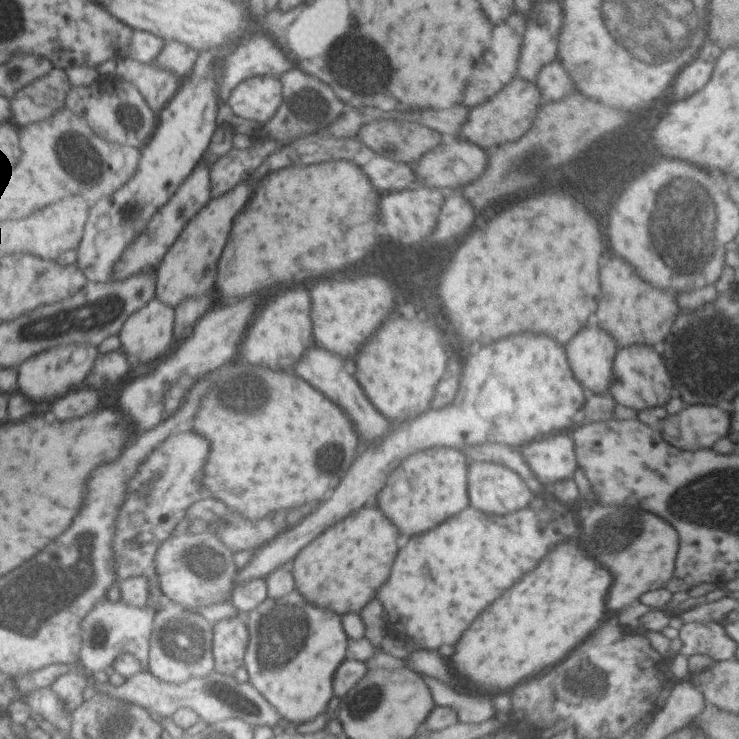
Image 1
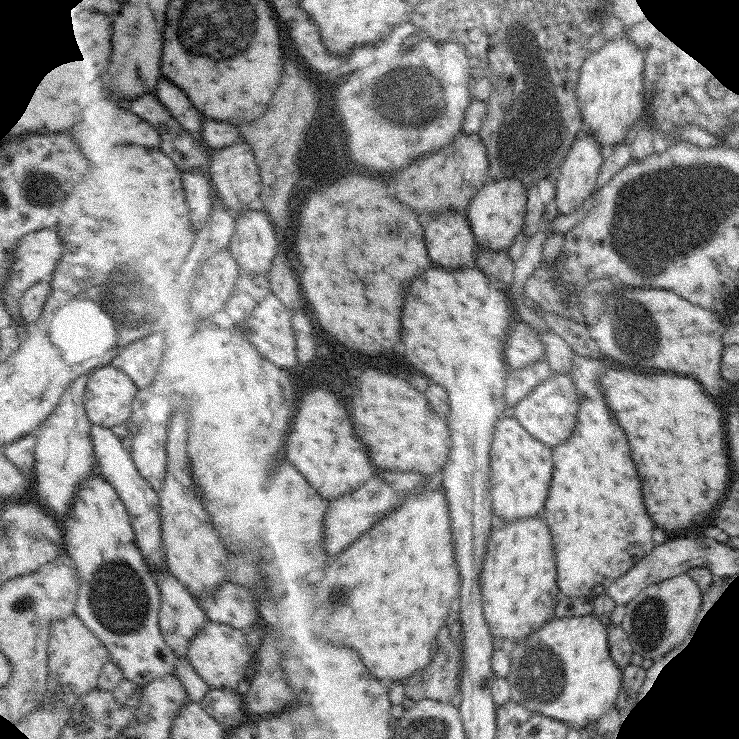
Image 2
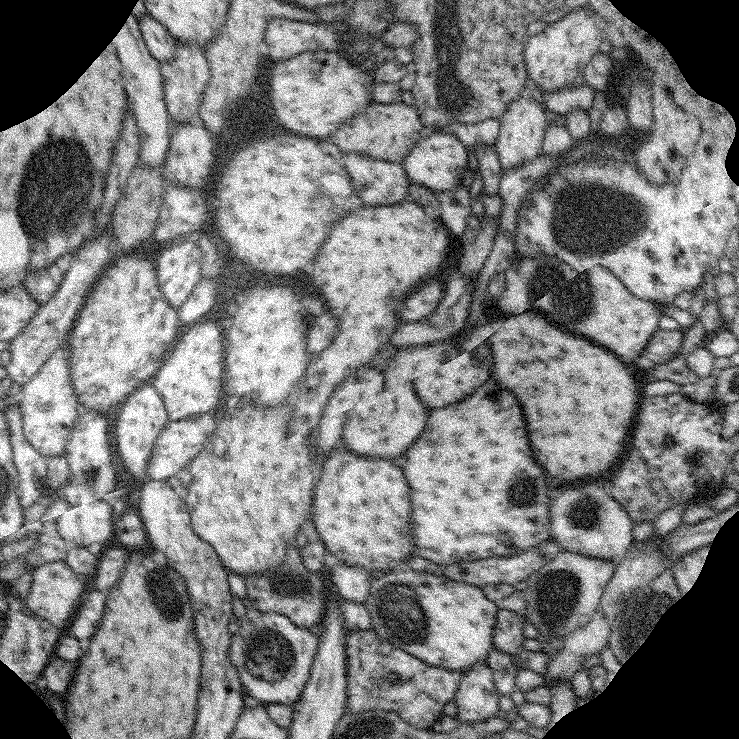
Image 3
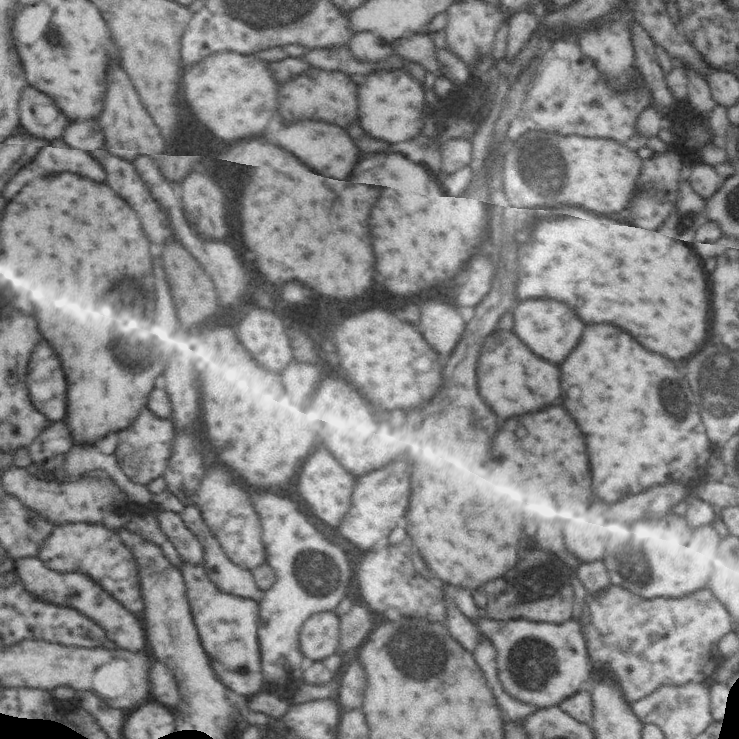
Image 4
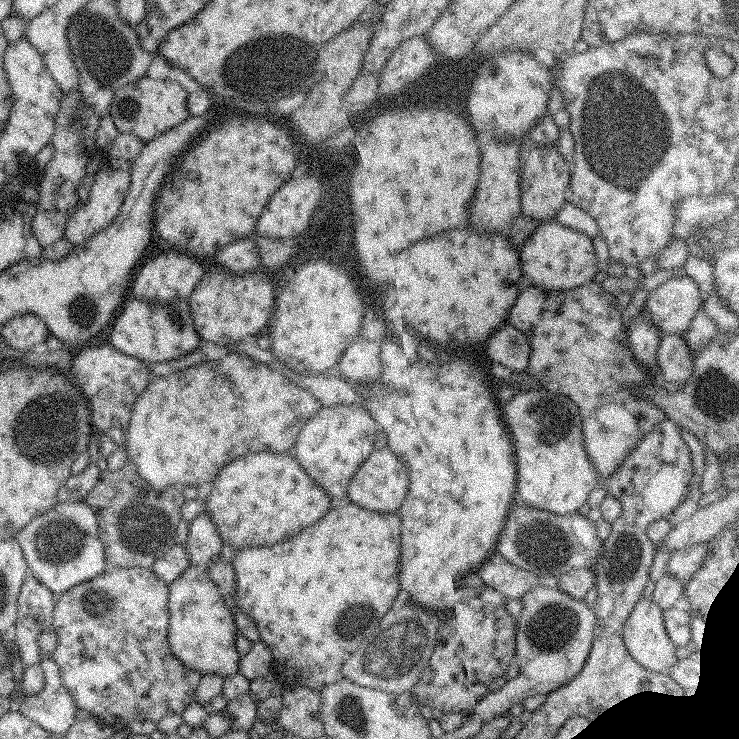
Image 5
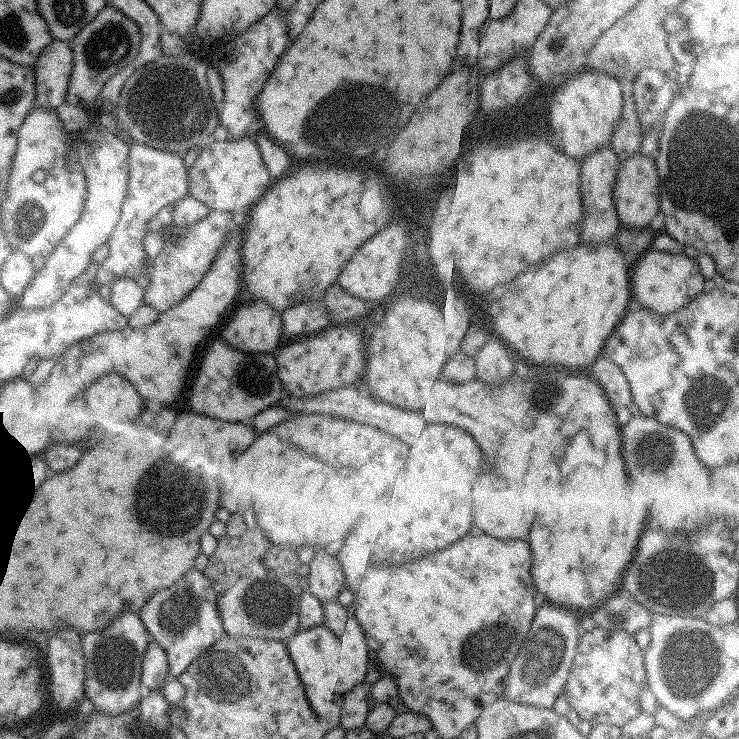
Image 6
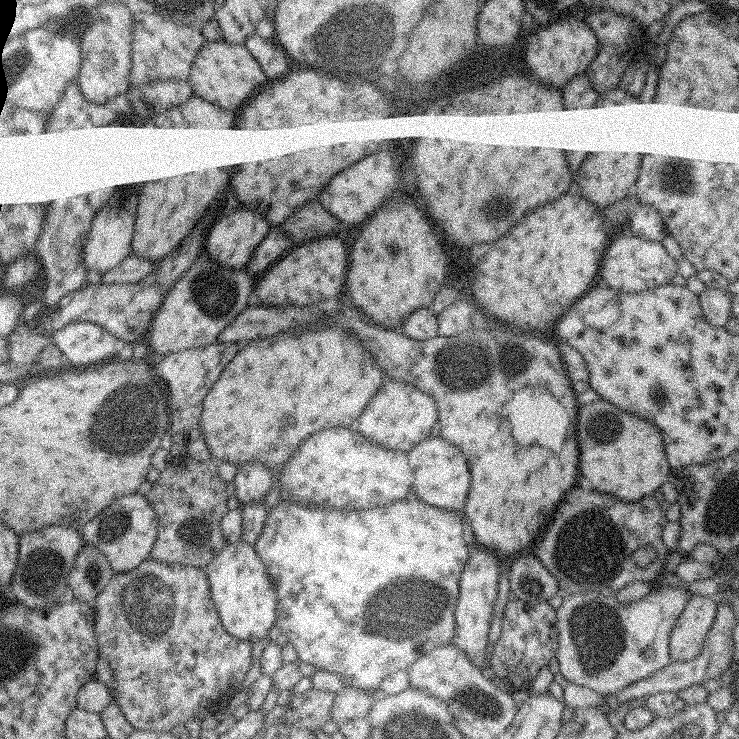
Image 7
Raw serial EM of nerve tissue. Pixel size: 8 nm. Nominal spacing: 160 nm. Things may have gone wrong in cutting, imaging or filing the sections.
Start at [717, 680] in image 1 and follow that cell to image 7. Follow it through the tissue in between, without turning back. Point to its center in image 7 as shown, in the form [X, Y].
[598, 644]

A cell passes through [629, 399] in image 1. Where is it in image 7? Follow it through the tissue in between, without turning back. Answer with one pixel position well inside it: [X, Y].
[631, 265]

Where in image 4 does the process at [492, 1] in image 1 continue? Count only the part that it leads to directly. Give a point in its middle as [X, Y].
[59, 155]

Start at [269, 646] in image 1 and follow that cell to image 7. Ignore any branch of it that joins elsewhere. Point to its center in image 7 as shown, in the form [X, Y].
[239, 583]

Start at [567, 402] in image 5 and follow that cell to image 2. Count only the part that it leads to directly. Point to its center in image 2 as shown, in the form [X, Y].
[644, 330]

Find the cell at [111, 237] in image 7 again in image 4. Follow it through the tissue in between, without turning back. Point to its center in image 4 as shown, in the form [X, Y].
[224, 573]

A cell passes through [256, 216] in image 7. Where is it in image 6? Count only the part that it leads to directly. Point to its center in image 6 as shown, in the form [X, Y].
[256, 329]

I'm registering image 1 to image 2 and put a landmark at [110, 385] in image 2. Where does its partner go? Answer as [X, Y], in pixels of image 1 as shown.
[269, 92]

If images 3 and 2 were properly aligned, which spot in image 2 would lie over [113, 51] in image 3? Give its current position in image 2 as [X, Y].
[166, 155]

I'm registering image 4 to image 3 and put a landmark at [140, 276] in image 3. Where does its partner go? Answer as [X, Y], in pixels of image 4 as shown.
[229, 358]

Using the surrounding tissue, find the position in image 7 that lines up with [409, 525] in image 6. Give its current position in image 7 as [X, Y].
[333, 486]

